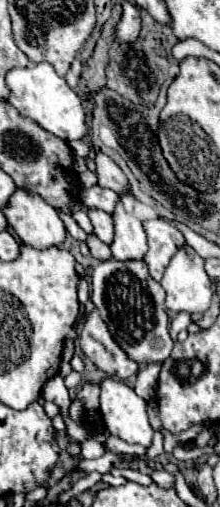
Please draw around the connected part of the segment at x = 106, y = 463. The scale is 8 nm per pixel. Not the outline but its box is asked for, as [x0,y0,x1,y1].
[78,452,124,474]

